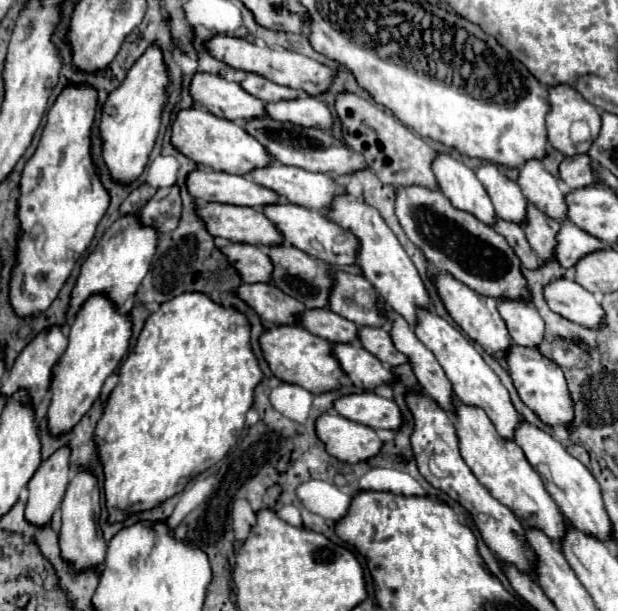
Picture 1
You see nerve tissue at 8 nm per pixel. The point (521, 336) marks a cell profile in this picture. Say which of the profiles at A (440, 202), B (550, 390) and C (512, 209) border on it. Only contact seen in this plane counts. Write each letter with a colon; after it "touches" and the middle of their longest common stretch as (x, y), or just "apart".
A: touches (513, 297)
B: touches (523, 345)
C: apart

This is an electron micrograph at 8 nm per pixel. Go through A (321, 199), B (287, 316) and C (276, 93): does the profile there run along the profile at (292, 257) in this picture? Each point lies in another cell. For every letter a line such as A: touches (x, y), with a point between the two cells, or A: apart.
A: apart
B: touches (288, 294)
C: apart

